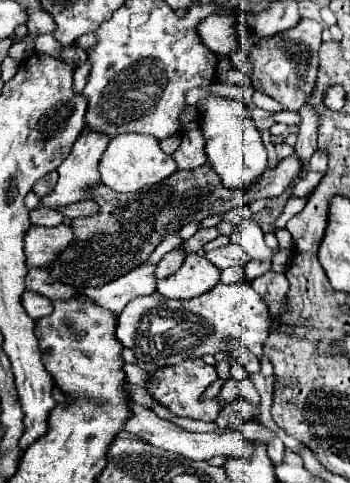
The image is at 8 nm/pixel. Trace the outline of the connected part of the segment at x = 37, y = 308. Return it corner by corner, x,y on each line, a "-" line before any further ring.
24,290
22,306
32,320
38,320
38,318
48,316
52,312
52,302
48,298
36,294
36,292
30,292
30,290

